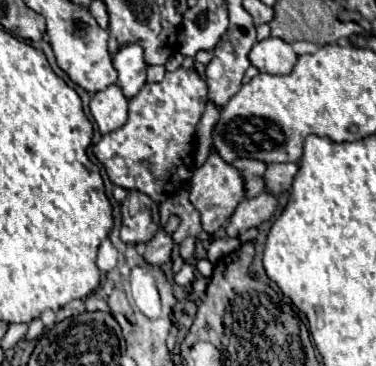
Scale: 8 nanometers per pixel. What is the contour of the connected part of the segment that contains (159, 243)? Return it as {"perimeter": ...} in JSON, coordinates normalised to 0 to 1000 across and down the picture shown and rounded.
{"perimeter":[[[426,626],[420,642],[388,669],[378,702],[383,702],[383,719],[431,730],[441,713],[452,713],[452,691],[457,691],[457,653]]]}

